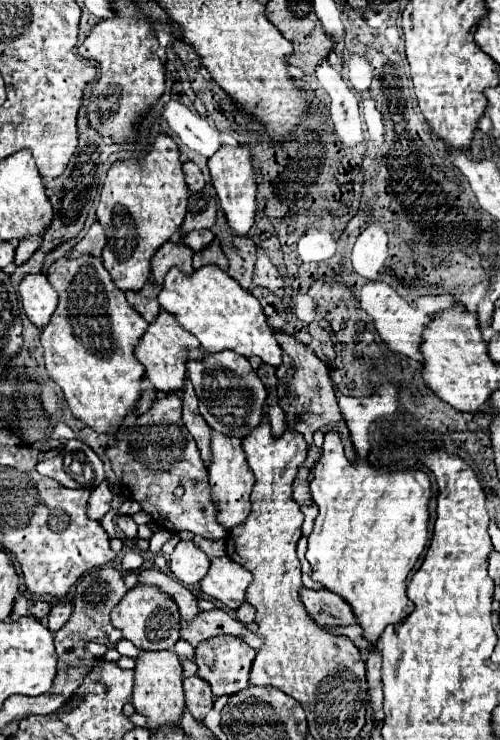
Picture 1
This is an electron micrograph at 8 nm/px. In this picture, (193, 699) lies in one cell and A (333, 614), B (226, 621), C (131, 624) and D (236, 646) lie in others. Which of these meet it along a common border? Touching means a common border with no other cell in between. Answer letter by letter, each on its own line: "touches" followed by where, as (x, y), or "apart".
A: apart
B: apart
C: apart
D: touches (207, 683)

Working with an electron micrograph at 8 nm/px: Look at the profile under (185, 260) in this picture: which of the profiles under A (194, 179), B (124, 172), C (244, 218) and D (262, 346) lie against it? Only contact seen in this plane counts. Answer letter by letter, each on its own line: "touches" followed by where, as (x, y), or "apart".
A: apart
B: touches (154, 253)
C: apart
D: touches (179, 269)

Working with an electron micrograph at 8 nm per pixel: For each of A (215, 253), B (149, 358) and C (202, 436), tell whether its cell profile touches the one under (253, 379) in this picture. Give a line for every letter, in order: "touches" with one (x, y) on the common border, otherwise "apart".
A: apart
B: touches (189, 360)
C: touches (198, 403)

